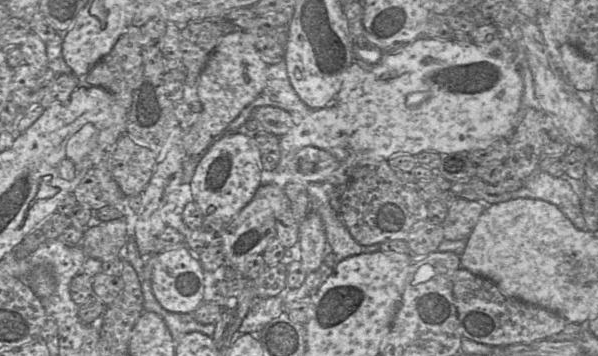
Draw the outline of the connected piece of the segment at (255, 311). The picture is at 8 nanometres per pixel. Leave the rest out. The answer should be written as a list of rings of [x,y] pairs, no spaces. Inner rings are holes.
[[[283,294],[259,299],[249,310],[239,328],[241,334],[251,334],[259,340],[259,332],[284,311]]]

